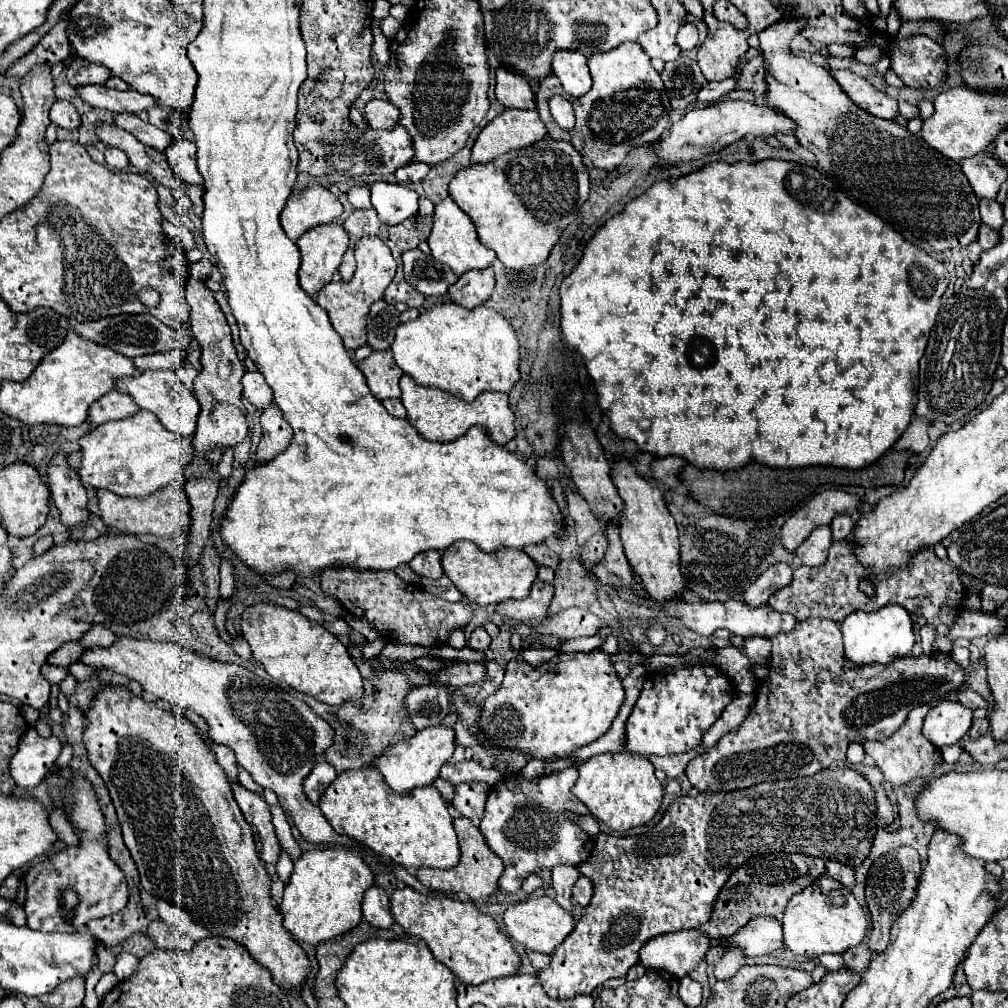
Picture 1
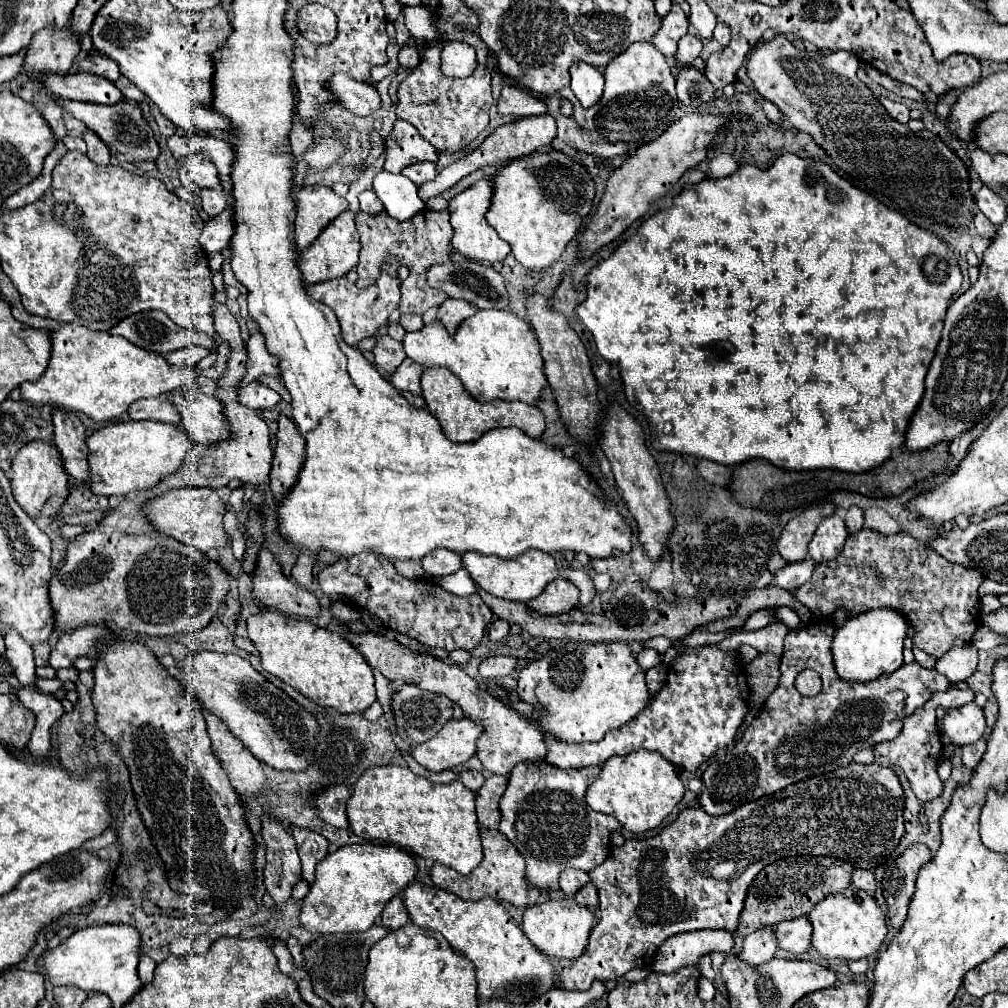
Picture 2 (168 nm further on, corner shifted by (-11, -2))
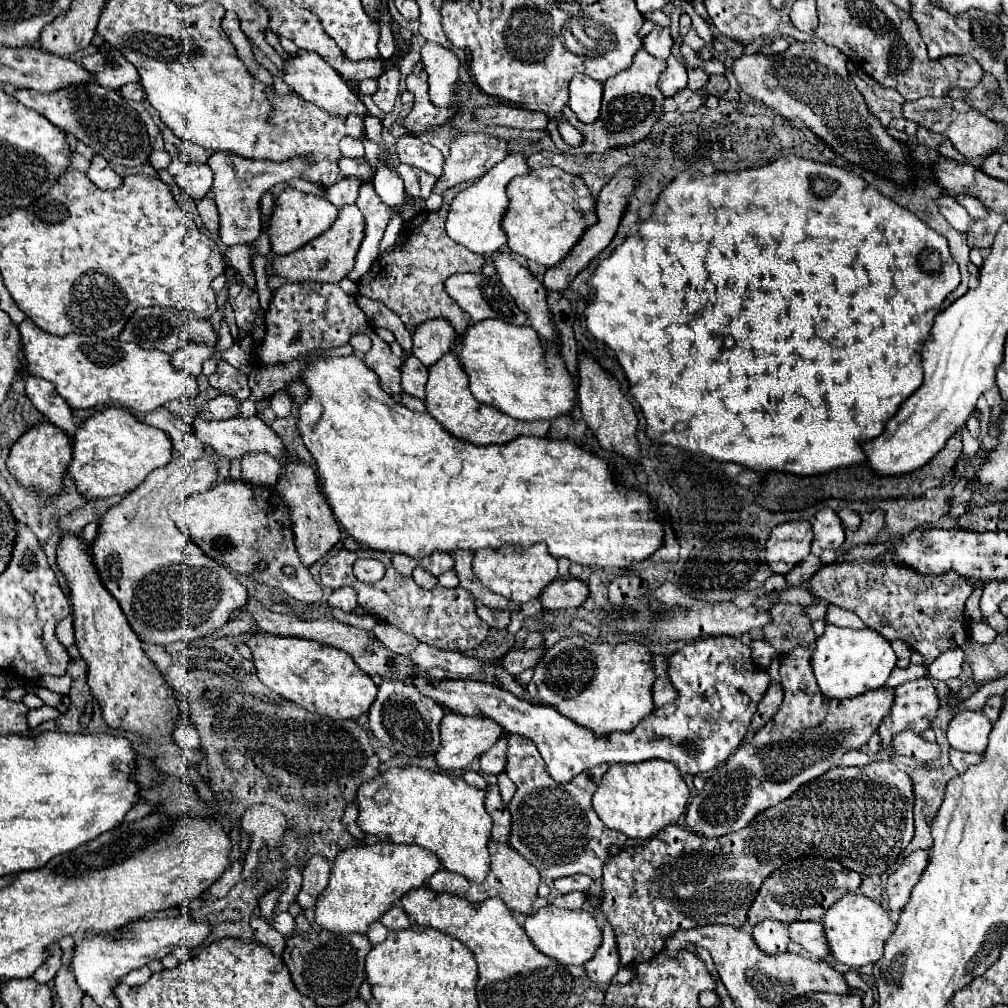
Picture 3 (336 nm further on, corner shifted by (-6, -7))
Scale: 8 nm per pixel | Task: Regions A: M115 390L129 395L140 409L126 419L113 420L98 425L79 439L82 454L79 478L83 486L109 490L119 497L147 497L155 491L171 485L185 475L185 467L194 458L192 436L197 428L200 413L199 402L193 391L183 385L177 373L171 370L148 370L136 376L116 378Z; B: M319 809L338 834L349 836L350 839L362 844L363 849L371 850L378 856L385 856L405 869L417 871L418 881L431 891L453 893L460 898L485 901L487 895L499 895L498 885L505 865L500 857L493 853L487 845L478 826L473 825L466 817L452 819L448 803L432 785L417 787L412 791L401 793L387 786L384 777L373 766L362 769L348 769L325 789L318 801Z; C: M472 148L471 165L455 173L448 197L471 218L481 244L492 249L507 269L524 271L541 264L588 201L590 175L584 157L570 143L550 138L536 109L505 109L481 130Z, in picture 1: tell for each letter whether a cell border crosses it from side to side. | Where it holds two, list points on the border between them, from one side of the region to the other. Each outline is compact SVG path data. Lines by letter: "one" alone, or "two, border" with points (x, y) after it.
A: two, border (140, 409), (149, 410), (169, 429), (182, 436), (191, 438)
B: two, border (453, 820), (452, 828), (459, 850), (458, 861), (448, 868), (418, 869)
C: two, border (547, 136), (533, 144), (503, 152), (486, 163), (473, 162), (471, 164)

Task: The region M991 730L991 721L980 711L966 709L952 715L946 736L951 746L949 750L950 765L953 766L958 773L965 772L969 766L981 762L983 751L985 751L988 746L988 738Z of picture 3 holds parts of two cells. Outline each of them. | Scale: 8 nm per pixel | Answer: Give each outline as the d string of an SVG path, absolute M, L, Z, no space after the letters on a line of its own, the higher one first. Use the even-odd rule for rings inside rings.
M966 709L952 715L946 736L954 750L983 755L991 730L992 723L982 712Z
M949 750L950 765L957 770L958 773L965 772L969 766L979 764L982 755L975 752L961 752L961 750Z

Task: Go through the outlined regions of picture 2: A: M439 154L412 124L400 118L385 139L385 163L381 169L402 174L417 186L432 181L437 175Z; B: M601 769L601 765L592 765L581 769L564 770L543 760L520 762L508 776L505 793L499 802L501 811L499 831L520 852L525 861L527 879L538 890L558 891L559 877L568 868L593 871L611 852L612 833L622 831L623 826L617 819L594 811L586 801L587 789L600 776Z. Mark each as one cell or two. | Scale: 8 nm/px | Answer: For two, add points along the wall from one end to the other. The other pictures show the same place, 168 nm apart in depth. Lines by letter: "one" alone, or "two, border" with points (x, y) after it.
A: two, border (435, 164), (429, 161), (413, 162), (408, 164), (401, 173)
B: one

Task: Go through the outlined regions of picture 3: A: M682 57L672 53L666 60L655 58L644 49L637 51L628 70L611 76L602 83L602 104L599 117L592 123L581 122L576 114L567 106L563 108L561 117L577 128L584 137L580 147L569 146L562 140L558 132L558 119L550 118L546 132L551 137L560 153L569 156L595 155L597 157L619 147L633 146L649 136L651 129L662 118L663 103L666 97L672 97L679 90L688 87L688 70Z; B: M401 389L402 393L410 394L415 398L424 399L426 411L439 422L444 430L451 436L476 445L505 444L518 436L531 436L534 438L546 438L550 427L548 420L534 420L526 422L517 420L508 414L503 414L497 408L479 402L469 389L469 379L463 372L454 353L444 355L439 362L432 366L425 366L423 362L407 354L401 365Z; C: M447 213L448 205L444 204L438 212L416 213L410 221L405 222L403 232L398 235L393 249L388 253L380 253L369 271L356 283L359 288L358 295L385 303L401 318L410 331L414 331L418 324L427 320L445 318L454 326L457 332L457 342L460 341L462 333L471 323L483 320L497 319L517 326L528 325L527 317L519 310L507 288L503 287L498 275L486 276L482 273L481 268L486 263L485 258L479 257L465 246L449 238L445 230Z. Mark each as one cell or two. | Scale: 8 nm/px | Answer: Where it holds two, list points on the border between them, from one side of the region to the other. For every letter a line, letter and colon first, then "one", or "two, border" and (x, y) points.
A: two, border (666, 60), (666, 67), (659, 75), (657, 83), (665, 97)
B: two, border (428, 367), (426, 383), (424, 398)
C: two, border (481, 273), (470, 270), (456, 272), (443, 282), (444, 291), (472, 322)

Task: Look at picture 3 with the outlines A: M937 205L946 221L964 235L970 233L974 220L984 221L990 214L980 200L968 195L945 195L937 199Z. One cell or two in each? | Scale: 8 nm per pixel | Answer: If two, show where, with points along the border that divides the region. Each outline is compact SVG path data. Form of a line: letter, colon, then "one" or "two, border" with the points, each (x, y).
A: two, border (954, 196), (963, 208), (974, 219)

